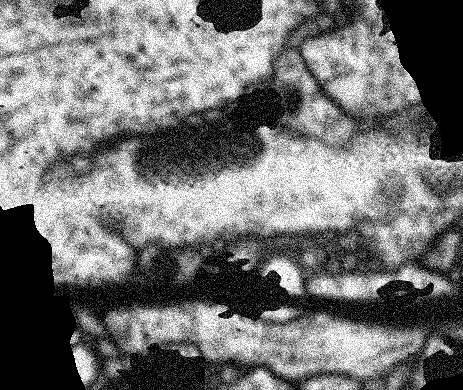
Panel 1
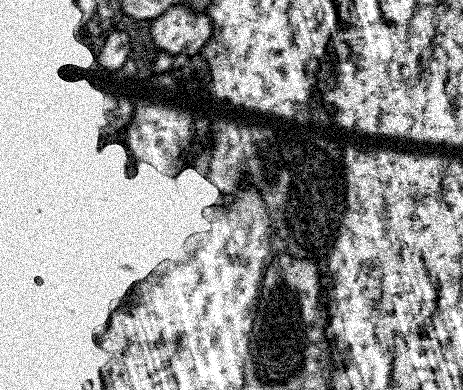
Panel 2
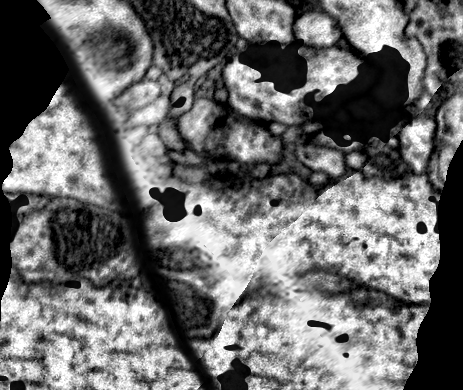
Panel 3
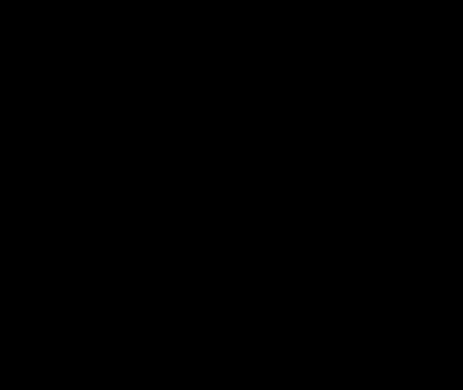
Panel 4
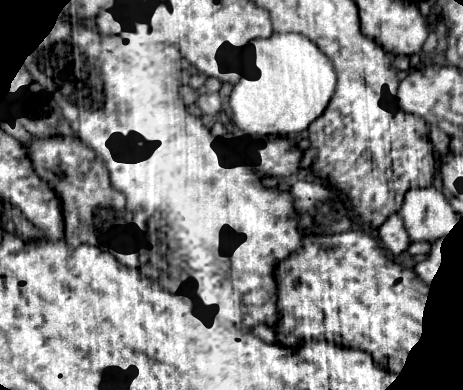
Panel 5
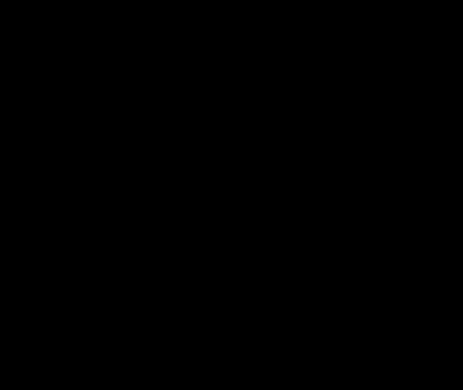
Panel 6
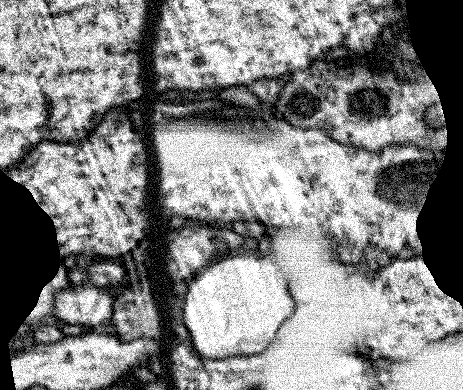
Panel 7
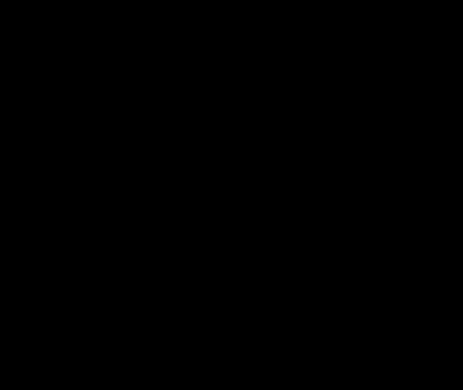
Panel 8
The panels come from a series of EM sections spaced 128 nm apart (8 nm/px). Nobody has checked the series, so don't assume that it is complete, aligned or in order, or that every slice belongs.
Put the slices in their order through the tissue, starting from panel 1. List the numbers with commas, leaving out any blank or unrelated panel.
1, 5, 7, 2, 3

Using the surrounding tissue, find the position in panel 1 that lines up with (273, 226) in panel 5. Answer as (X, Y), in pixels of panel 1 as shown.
(181, 221)

